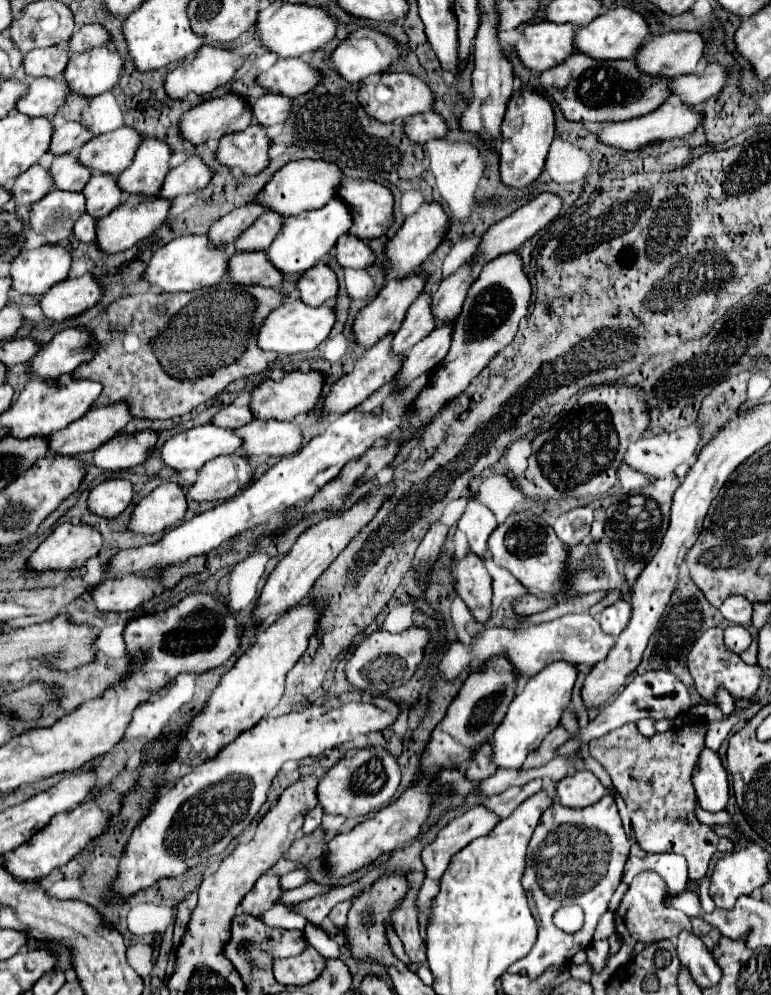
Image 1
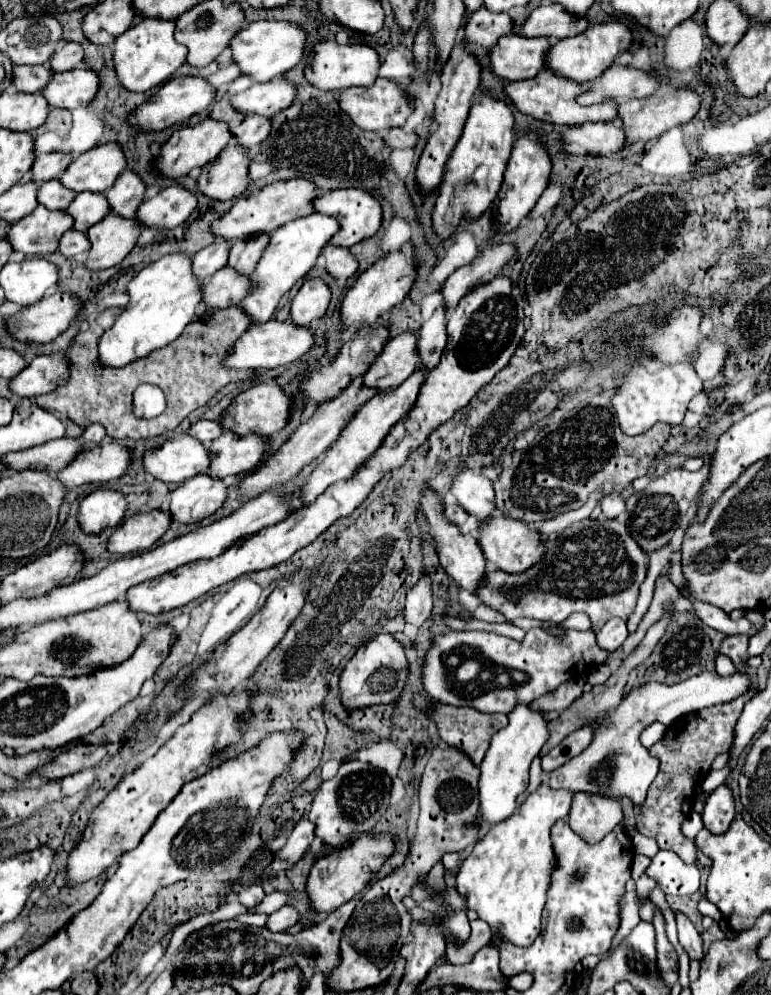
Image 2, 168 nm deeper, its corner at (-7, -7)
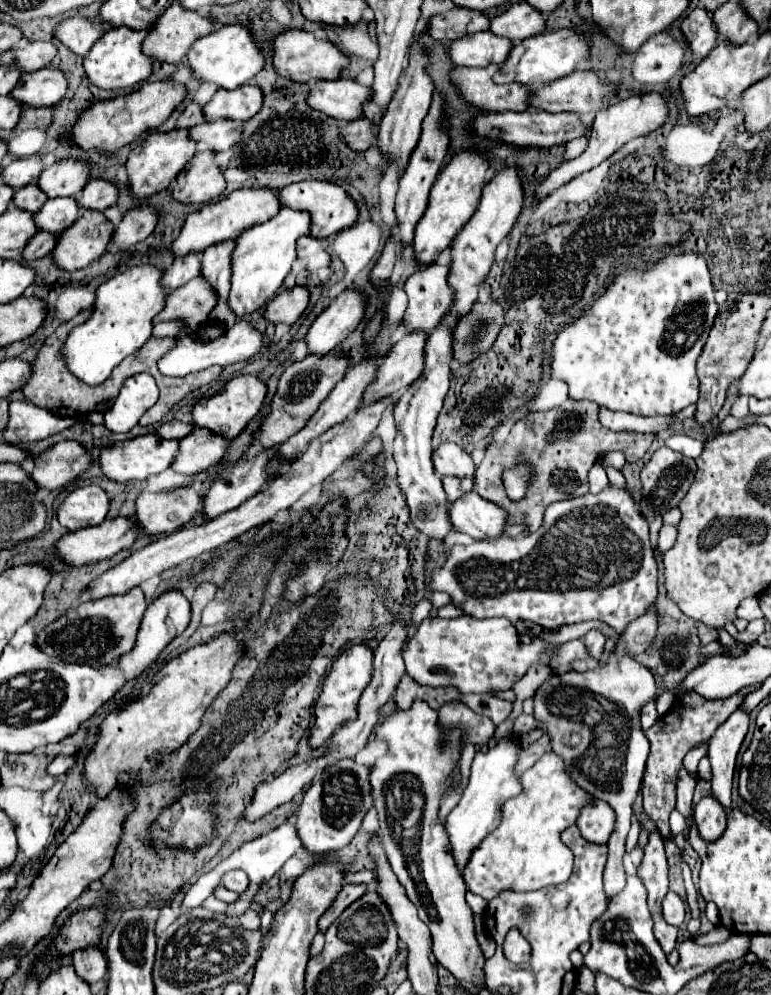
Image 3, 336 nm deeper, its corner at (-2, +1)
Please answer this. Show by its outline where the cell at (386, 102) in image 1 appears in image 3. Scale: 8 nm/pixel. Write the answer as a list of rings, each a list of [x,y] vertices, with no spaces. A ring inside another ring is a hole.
[[[354,79],[318,81],[308,97],[308,105],[340,121],[362,119],[362,103],[370,101],[370,87]]]

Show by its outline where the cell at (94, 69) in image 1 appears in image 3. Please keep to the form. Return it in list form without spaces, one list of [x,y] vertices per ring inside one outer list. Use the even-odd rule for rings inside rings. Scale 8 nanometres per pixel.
[[[40,69],[24,73],[12,95],[24,105],[52,107],[66,95],[66,75],[60,69]]]

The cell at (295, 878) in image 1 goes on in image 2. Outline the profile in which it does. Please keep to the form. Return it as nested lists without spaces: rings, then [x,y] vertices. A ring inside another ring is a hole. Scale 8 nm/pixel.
[[[271,893],[267,895],[261,903],[257,903],[253,909],[249,909],[251,913],[265,913],[265,915],[271,915],[273,911],[277,911],[281,905],[287,903],[287,893]]]

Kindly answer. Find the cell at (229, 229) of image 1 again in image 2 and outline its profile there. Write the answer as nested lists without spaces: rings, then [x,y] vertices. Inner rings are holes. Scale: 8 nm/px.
[[[217,239],[209,247],[195,253],[191,259],[191,269],[193,269],[195,279],[203,283],[215,271],[223,269],[227,265],[227,251],[229,251],[229,243],[225,239]]]

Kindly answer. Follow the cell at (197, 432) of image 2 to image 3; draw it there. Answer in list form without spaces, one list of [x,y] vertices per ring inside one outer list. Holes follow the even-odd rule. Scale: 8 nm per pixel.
[[[172,419],[172,421],[166,421],[162,423],[162,427],[158,427],[158,435],[162,435],[164,439],[182,439],[186,435],[190,435],[194,431],[194,423],[184,423],[184,421],[178,421],[178,419]]]

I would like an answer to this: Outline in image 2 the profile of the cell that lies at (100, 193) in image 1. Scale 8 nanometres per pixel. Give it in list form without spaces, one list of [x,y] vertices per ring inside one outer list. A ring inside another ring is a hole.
[[[89,191],[85,193],[79,193],[71,203],[69,207],[65,209],[67,215],[71,215],[73,219],[73,225],[71,229],[77,229],[77,231],[87,231],[93,223],[99,223],[99,219],[103,219],[109,211],[107,211],[107,201],[103,199],[103,193],[101,195],[91,195]]]

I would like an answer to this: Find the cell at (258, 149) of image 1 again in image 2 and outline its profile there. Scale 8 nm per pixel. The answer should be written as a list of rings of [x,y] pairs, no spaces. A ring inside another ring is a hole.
[[[237,143],[227,145],[211,163],[201,169],[197,189],[213,201],[229,201],[239,197],[249,185],[249,159],[245,153],[247,149],[241,149]]]

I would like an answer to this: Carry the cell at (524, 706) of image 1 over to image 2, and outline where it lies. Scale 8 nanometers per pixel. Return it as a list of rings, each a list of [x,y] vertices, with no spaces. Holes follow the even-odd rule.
[[[527,705],[515,707],[509,715],[509,725],[497,731],[491,739],[491,747],[487,749],[483,763],[479,765],[481,777],[479,777],[479,817],[475,821],[477,827],[491,827],[499,823],[501,819],[507,819],[513,815],[519,807],[517,797],[527,791],[529,787],[529,765],[533,757],[541,751],[545,745],[549,733],[547,723],[541,717],[541,711],[529,711]]]

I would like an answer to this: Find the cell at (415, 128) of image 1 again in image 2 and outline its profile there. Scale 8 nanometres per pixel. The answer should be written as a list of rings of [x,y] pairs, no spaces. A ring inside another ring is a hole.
[[[389,129],[383,133],[383,141],[391,149],[405,149],[405,147],[415,147],[419,137],[415,133],[405,133],[403,129]]]

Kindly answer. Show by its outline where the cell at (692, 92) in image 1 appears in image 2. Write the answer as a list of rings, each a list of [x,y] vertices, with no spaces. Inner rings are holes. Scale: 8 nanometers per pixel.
[[[673,89],[673,91],[663,93],[663,95],[651,95],[647,99],[629,99],[629,101],[619,103],[617,119],[623,123],[625,147],[643,145],[651,139],[657,139],[661,133],[665,133],[671,127],[689,123],[697,113],[699,103],[701,103],[699,95],[689,91],[689,89]]]

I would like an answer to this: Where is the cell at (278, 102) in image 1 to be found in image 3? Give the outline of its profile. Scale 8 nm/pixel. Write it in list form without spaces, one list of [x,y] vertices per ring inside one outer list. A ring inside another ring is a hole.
[[[216,119],[214,123],[200,123],[190,129],[190,137],[210,151],[226,151],[234,143],[238,143],[238,135],[242,135],[242,123],[234,123],[232,119]]]

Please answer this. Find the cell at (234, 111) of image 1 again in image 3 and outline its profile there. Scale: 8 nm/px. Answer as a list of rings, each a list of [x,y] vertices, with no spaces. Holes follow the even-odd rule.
[[[172,129],[168,133],[152,133],[148,139],[132,149],[128,161],[126,161],[126,171],[128,171],[128,181],[130,181],[130,191],[136,197],[150,197],[158,191],[164,191],[170,187],[170,183],[178,177],[182,167],[186,167],[186,161],[190,161],[196,153],[196,143],[188,137],[188,129]]]

